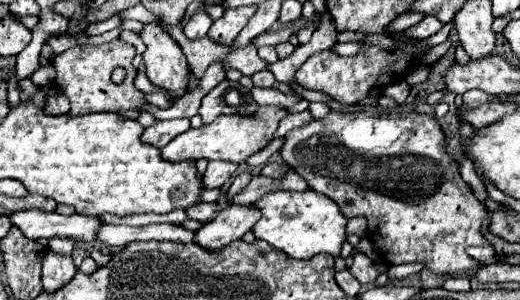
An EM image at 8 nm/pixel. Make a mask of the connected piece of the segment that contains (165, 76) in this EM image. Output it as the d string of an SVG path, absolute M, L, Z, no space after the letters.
M146 24L140 38L146 44L142 58L150 82L156 88L166 90L170 94L170 102L184 96L188 90L190 70L174 40L156 24Z

